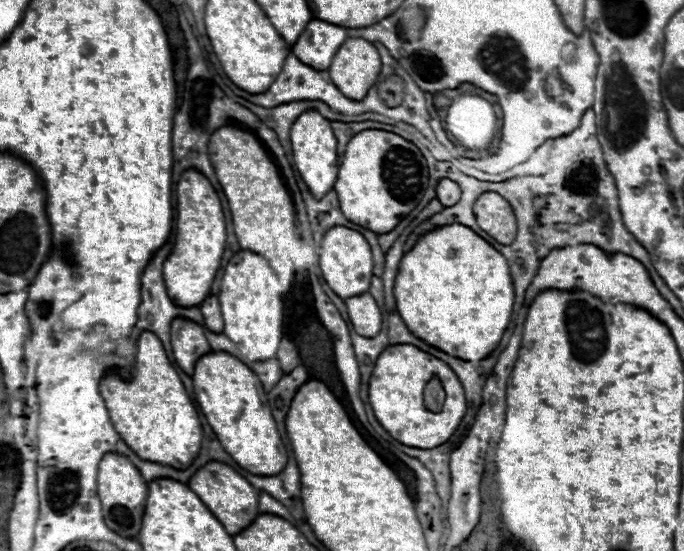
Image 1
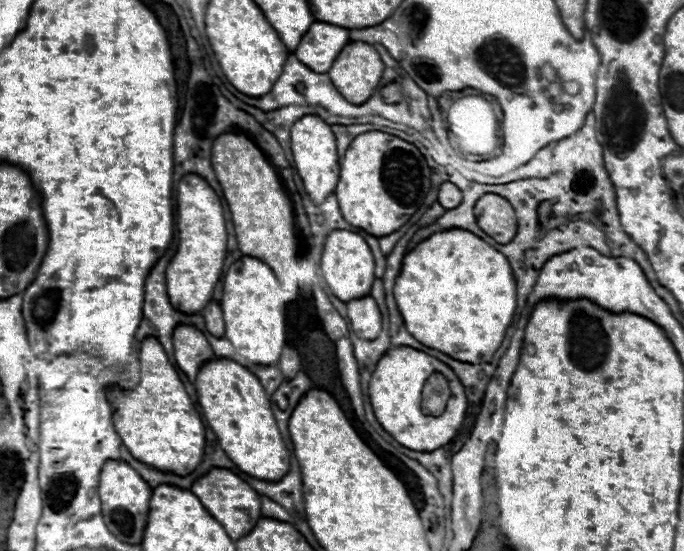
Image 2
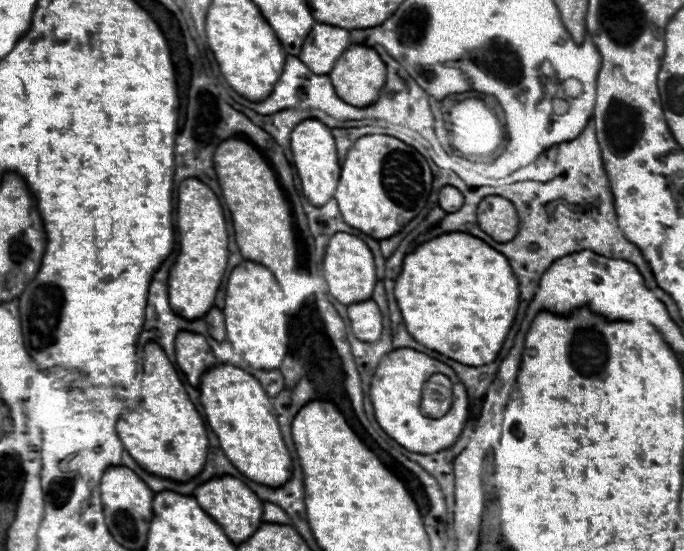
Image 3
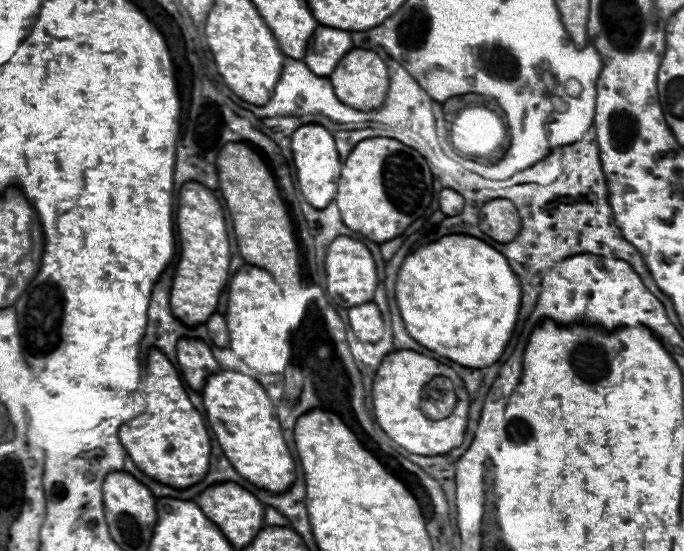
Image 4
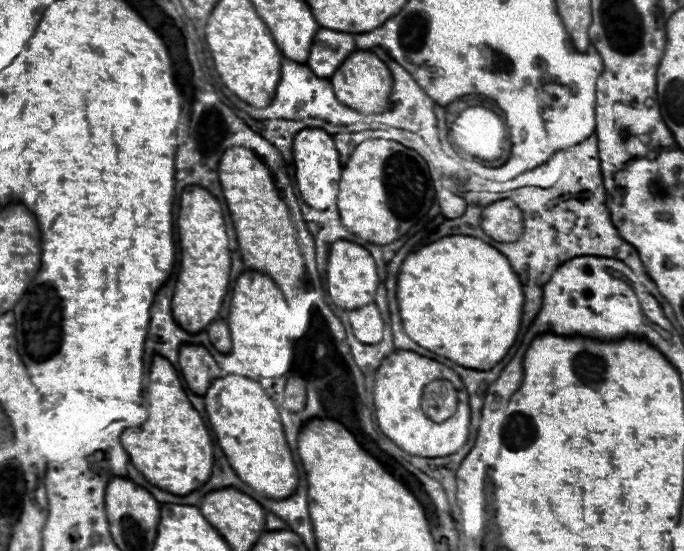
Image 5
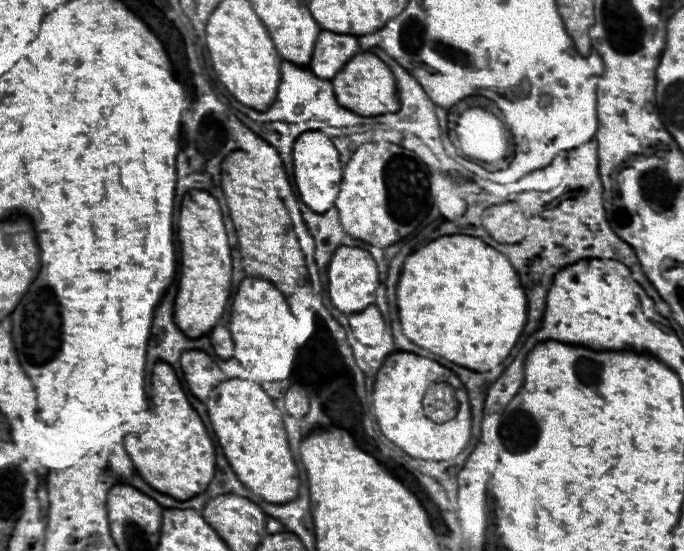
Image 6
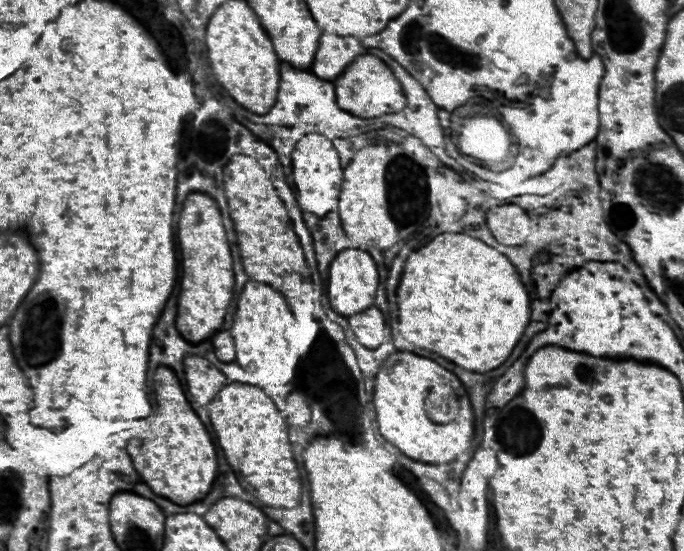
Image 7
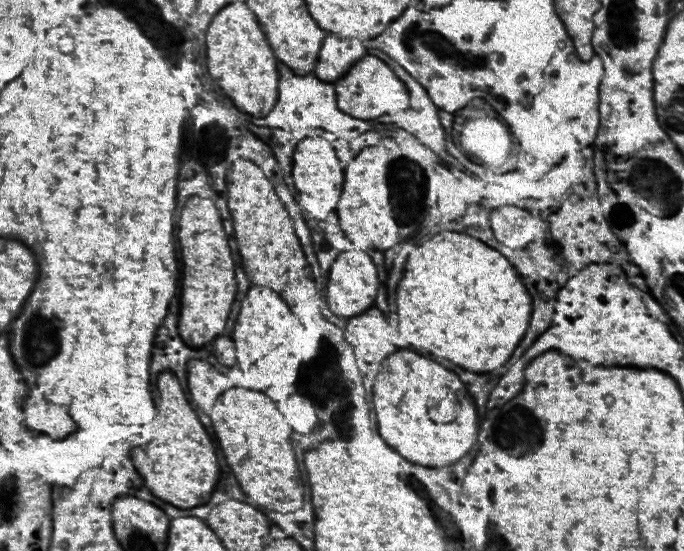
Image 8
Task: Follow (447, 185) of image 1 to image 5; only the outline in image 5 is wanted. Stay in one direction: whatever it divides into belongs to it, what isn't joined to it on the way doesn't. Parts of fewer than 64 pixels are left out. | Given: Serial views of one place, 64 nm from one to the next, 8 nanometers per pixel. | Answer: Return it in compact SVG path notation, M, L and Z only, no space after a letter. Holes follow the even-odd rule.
M442 190L442 192L438 194L438 204L440 204L440 210L442 210L442 214L444 214L446 218L462 216L464 210L466 210L466 202L464 202L460 196L452 194L450 190Z

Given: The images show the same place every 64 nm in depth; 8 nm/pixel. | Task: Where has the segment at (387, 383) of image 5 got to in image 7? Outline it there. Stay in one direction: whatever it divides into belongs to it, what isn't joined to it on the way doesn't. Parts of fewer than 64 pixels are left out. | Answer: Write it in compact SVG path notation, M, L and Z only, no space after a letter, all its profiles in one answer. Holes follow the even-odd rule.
M396 352L384 360L374 382L374 408L376 408L378 430L384 436L384 440L416 462L426 464L454 462L466 448L470 448L470 442L474 438L474 412L460 380L452 372L442 368L438 362L424 356L416 356L412 352ZM432 374L450 376L452 378L450 382L454 382L454 390L460 390L456 392L460 410L452 422L436 424L426 416L424 394L426 386L430 386Z

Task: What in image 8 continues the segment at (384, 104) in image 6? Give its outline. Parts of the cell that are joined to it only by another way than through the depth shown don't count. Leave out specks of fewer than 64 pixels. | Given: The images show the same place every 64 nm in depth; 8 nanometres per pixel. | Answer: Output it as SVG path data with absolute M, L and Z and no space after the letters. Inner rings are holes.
M366 54L352 68L348 68L348 72L334 82L334 88L336 88L340 110L360 120L374 120L382 114L392 114L408 108L406 84L388 68L388 64L384 64L380 58L370 54Z

